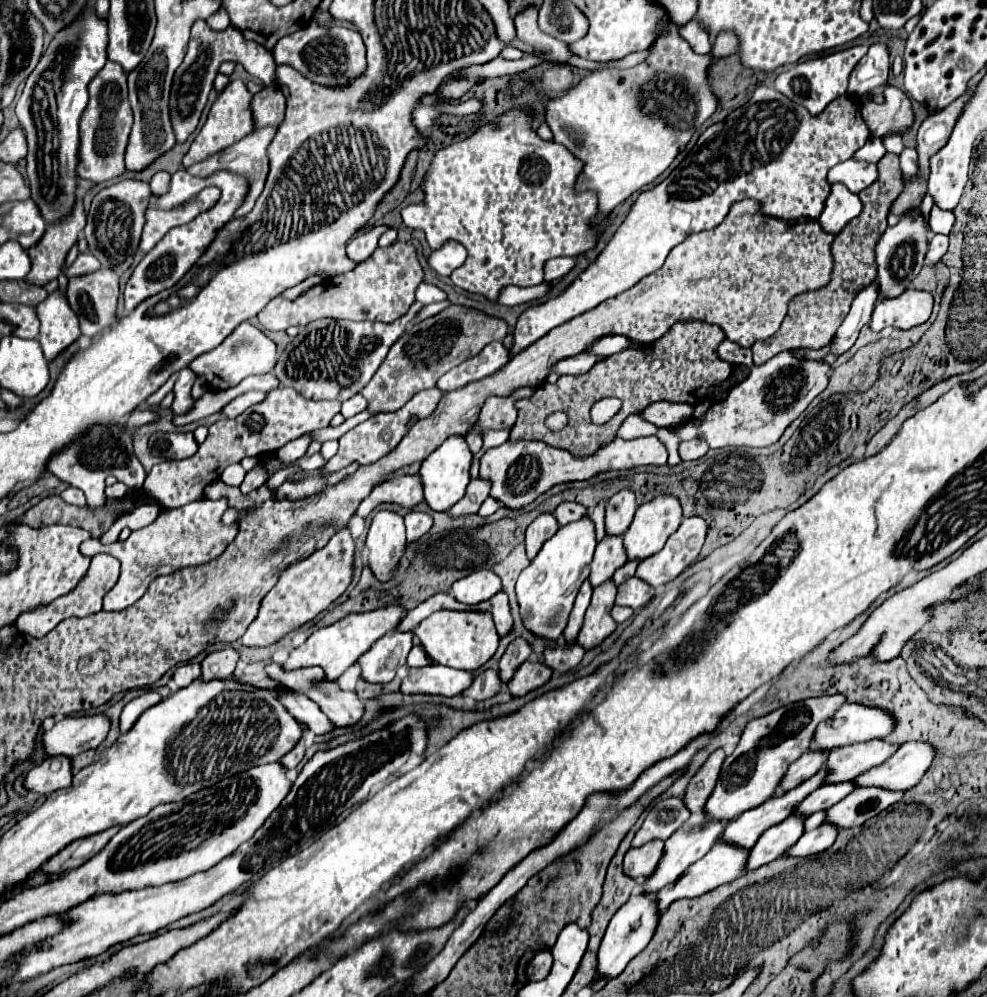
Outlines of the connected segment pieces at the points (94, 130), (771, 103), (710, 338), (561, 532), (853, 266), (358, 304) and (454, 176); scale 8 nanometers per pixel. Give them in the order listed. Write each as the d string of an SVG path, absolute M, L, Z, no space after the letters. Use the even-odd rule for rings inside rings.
M106 63L102 71L90 81L90 103L82 115L80 125L80 151L78 151L78 177L94 183L118 177L124 171L124 151L132 129L132 109L128 103L126 71L118 63Z
M768 85L756 87L756 91L752 93L752 97L746 105L732 111L724 121L710 125L700 135L700 139L696 141L692 151L660 185L638 195L630 213L626 215L624 223L618 227L618 231L612 235L612 239L606 243L606 247L600 251L600 255L594 259L594 263L590 263L560 295L556 295L544 303L528 307L518 317L518 323L514 327L514 341L512 341L512 347L508 349L508 353L510 355L520 353L528 345L532 345L540 337L544 337L550 329L570 321L572 317L582 315L584 311L590 311L592 307L600 305L602 301L616 297L618 293L630 289L642 277L660 269L664 265L664 259L670 253L670 249L676 247L678 243L682 243L684 237L688 237L690 233L718 227L718 223L722 223L722 219L730 211L732 203L736 203L736 201L742 201L742 199L758 201L762 215L768 215L768 217L818 219L824 209L824 201L830 195L830 183L826 181L826 173L834 165L850 159L854 155L854 151L860 149L868 141L868 137L870 137L870 129L866 127L866 123L862 119L860 105L854 103L854 99L848 95L834 99L834 103L830 103L826 107L826 111L812 117L802 105L792 103L788 97L784 97L776 89L772 89Z
M682 321L682 323L674 323L674 327L664 335L664 339L658 339L658 343L650 345L650 353L644 353L644 345L638 341L632 341L630 347L626 347L624 351L604 357L598 363L594 363L594 367L586 373L586 375L566 375L560 377L554 385L546 383L544 387L538 387L536 393L530 399L520 399L516 403L518 407L518 421L512 427L510 439L538 439L544 441L552 447L562 447L568 449L572 455L590 455L594 453L598 447L610 443L620 427L620 423L630 415L630 413L638 413L642 411L646 405L660 401L660 399L668 399L668 401L684 401L684 403L700 403L706 399L706 389L714 383L720 383L724 379L728 379L730 375L730 363L718 357L718 345L726 339L724 331L720 327L714 327L710 323L698 323L694 321ZM602 397L618 397L622 401L620 411L604 425L594 425L590 421L590 407L602 399ZM554 411L564 411L568 413L568 425L562 431L548 431L544 429L544 417L554 413Z
M590 513L574 523L562 525L554 537L550 537L532 563L520 573L516 581L516 597L520 603L520 615L524 625L546 639L558 639L566 627L572 603L584 579L590 573L590 559L594 557L596 529Z
M886 153L880 159L878 179L860 193L860 199L864 203L862 213L854 217L834 237L834 243L832 243L834 271L832 271L830 283L826 287L820 287L818 291L808 291L802 295L794 295L794 299L790 299L790 307L780 329L770 339L754 343L754 363L760 365L768 361L770 357L774 357L774 353L784 351L784 349L820 349L828 341L832 341L834 331L838 331L838 327L842 325L844 317L850 311L850 303L854 295L864 285L876 279L878 265L874 265L874 247L886 231L886 217L890 211L890 205L898 197L900 191L902 191L902 171L898 163L898 155Z
M396 241L386 249L376 249L354 271L334 275L314 285L294 301L276 297L260 313L258 319L268 331L286 331L290 325L306 325L310 321L332 317L352 321L384 321L390 323L404 315L414 303L414 289L422 281L422 267L416 259L416 251L410 243Z
M516 107L516 109L510 109L506 113L502 113L494 123L490 125L482 125L478 127L470 137L458 141L458 143L450 143L448 147L444 149L438 149L434 153L434 159L432 159L432 165L430 169L426 171L426 177L424 177L424 201L418 203L418 205L406 205L400 215L402 215L402 221L406 223L406 227L410 229L418 229L418 231L424 231L426 233L426 239L428 239L428 245L432 249L438 249L444 241L448 239L454 239L454 241L460 241L466 249L468 249L468 259L464 261L462 267L458 267L456 271L452 271L450 279L454 285L466 289L466 291L472 291L472 293L480 293L480 295L486 295L488 299L496 301L498 297L498 291L504 287L504 285L518 285L518 287L530 287L530 285L540 285L544 281L544 273L542 273L542 265L552 259L552 257L560 257L560 255L580 255L584 251L588 251L590 247L594 247L594 241L596 241L596 231L592 229L592 225L588 223L588 219L592 215L596 215L596 195L594 193L574 193L574 181L582 169L582 163L564 147L564 145L558 145L554 141L544 141L538 137L538 133L532 129L532 119L534 119L534 113L528 109L528 107Z

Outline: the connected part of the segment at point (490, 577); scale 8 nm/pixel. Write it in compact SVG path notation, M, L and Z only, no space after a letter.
M478 569L478 571L472 571L470 575L458 579L452 585L450 593L462 603L476 605L480 601L490 599L500 587L502 587L502 581L492 569Z

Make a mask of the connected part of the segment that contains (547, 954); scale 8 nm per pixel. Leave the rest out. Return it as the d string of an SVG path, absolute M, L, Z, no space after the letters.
M542 950L527 965L526 972L531 981L543 980L550 972L553 958L550 950Z

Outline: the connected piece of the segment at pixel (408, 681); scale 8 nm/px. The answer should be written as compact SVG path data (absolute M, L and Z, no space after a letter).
M430 663L420 669L410 669L408 677L402 681L400 691L404 693L436 693L452 697L462 693L474 681L474 671L458 671L454 667L442 667Z

